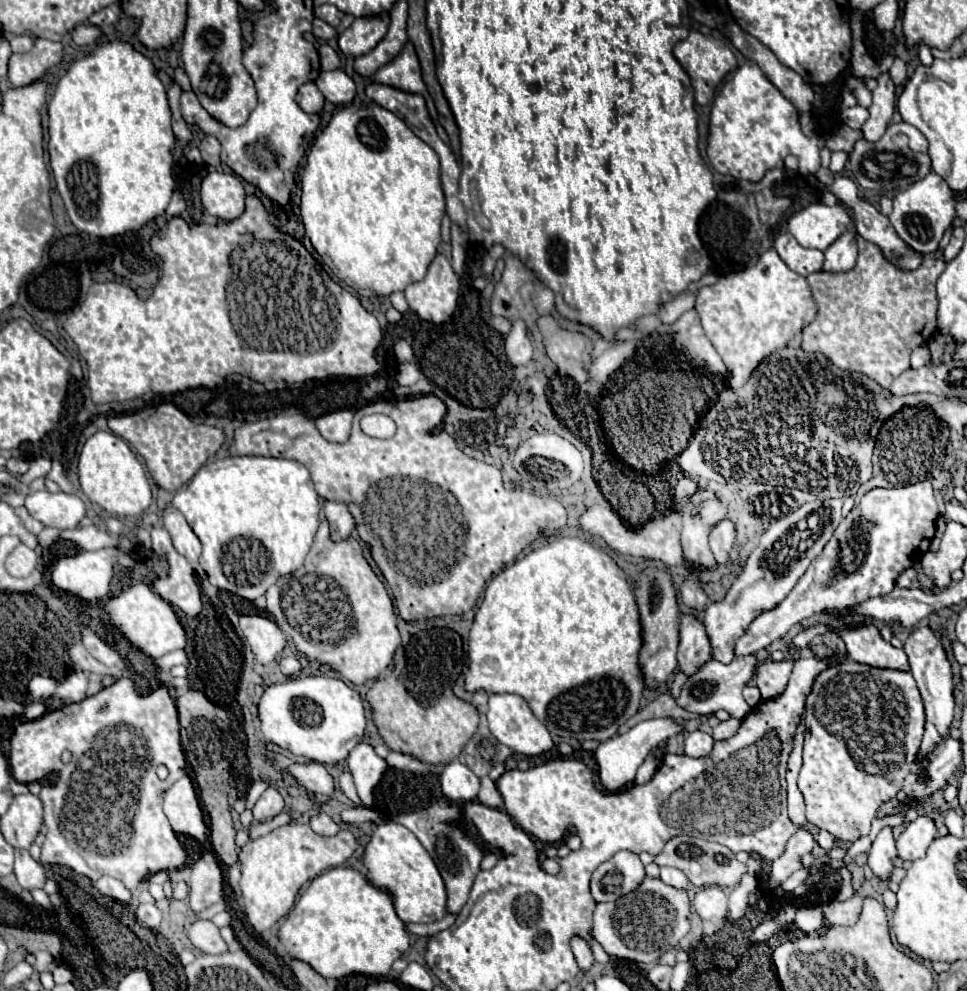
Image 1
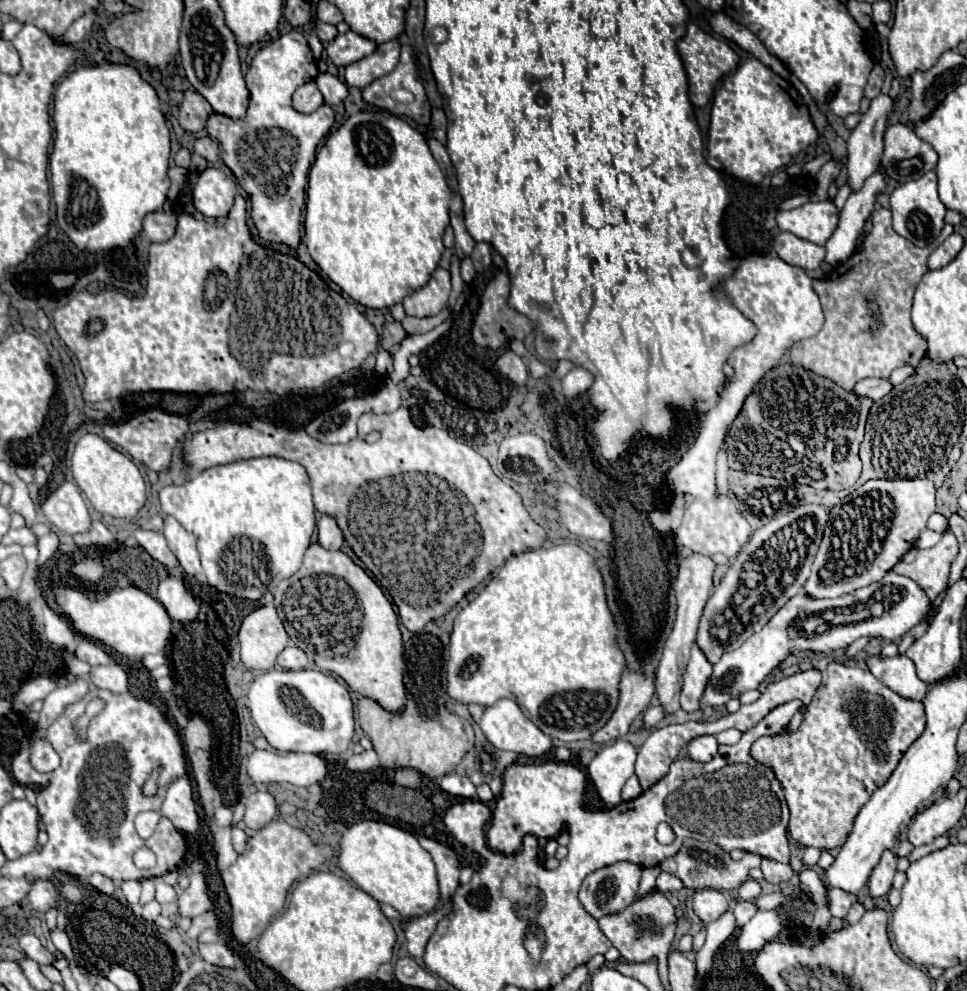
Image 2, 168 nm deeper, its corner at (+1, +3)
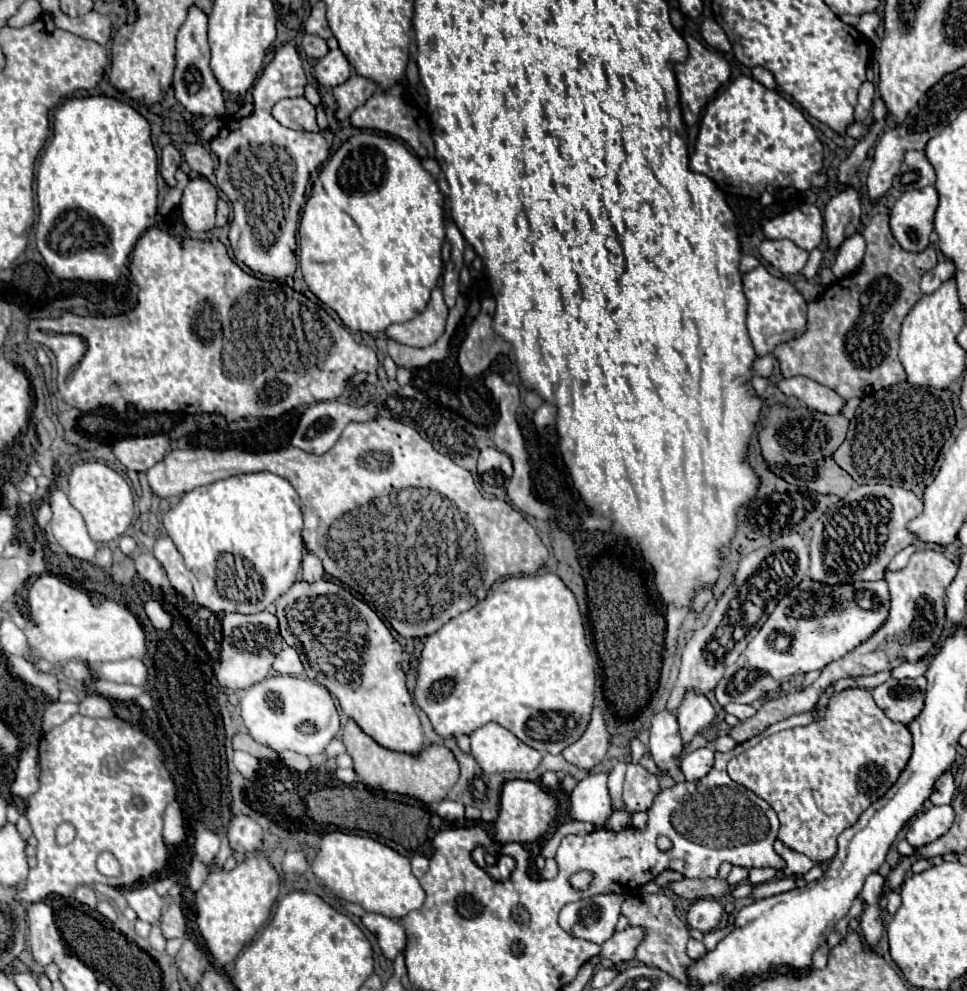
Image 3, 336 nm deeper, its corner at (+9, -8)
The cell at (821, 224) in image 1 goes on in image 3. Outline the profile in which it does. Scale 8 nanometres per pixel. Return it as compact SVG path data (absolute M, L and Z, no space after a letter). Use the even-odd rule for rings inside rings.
M804 203L794 211L770 219L764 225L764 235L768 239L790 239L798 247L812 251L822 243L822 227L824 219L820 209Z

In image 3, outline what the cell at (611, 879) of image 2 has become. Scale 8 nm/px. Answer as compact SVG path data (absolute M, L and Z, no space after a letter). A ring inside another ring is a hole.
M608 893L568 903L560 911L560 927L574 937L600 945L614 935L622 901L624 893Z

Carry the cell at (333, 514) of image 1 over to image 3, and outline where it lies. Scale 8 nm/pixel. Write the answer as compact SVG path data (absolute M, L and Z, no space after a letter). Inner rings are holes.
M306 551L302 557L302 579L312 583L312 581L318 581L322 577L324 577L324 565L320 563L320 559L316 559L316 555Z

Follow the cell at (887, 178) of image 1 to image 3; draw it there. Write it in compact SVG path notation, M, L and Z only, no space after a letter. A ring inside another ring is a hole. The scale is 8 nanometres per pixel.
M906 151L904 163L900 165L900 171L894 179L894 189L898 191L912 191L922 189L928 185L934 185L936 173L934 167L928 163L926 155L922 151Z

